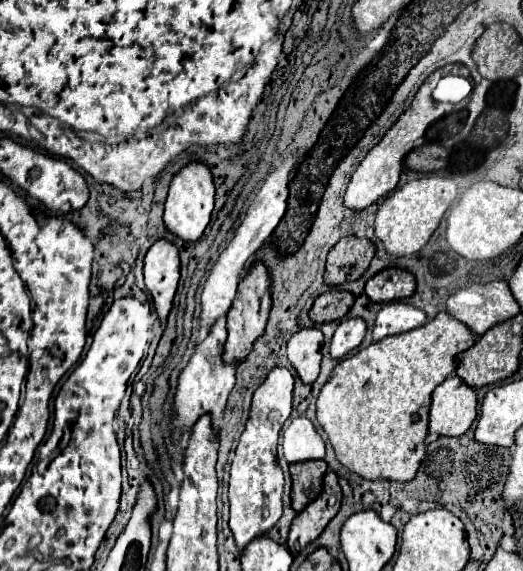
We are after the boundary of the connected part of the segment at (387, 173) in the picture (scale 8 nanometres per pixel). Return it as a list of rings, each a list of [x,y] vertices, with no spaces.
[[[432,74],[426,78],[424,86],[420,86],[420,90],[416,92],[410,108],[398,118],[398,122],[384,134],[384,138],[366,154],[366,158],[356,168],[356,172],[348,184],[348,190],[344,194],[344,204],[348,210],[362,212],[368,206],[376,204],[386,194],[390,194],[398,186],[398,180],[402,174],[402,160],[412,150],[414,142],[424,136],[426,128],[432,122],[440,120],[444,114],[450,114],[456,108],[456,106],[446,106],[446,104],[432,104],[430,94],[432,94]]]

